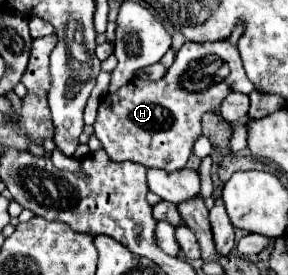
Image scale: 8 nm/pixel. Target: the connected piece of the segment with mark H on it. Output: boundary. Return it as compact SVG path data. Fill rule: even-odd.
M236 38L210 44L186 42L162 80L146 82L134 78L118 88L112 94L112 100L102 100L94 132L108 158L114 162L130 160L146 168L176 172L186 166L192 146L202 134L202 114L210 110L218 112L222 100L230 92L250 94L252 90L254 84L244 74L242 60L236 50ZM220 68L222 72L218 72Z

